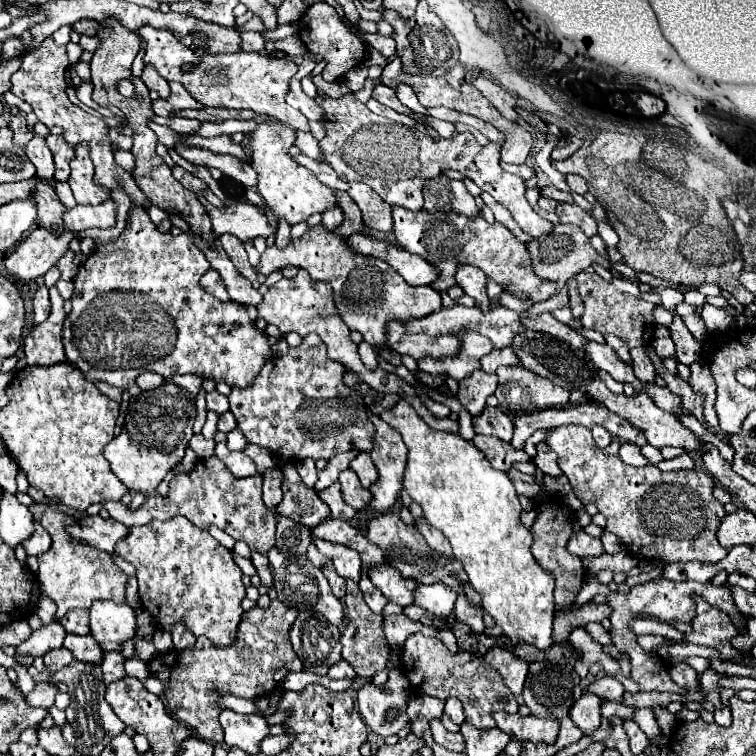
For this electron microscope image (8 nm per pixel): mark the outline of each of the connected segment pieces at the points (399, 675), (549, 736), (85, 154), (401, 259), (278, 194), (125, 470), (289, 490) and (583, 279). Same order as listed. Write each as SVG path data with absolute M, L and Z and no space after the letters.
M392 669L384 685L366 683L358 689L358 711L364 723L378 735L396 735L406 723L406 701L412 685L400 669Z
M498 711L494 715L496 727L518 741L530 741L534 745L546 743L552 745L558 737L558 723L554 719L538 719L534 715L522 717L522 715L510 715L506 711Z
M88 143L76 145L76 157L70 163L70 187L74 191L74 197L78 205L98 205L110 199L110 191L102 185L96 185L94 181L94 165L90 159L90 147Z
M352 235L352 239L346 241L354 251L362 255L378 257L390 267L394 267L410 285L432 285L440 277L440 271L432 263L402 247L390 245L386 241L378 241L370 235Z
M268 119L262 121L254 131L244 135L250 139L250 159L254 161L254 171L258 173L256 191L264 197L266 205L274 209L274 215L278 219L300 223L306 221L312 213L324 213L326 209L338 205L334 191L322 185L310 169L300 167L288 155L288 143L296 141L296 131L292 127L286 127L276 119Z
M172 381L162 383L156 389L142 391L128 403L122 433L114 437L104 449L112 473L130 489L140 493L154 493L166 473L184 457L188 441L192 439L192 423L196 417L196 401L184 389Z
M282 465L280 471L284 475L284 483L282 483L284 499L276 511L282 517L288 517L310 529L316 527L318 523L322 523L324 517L330 517L328 505L322 503L322 499L316 495L316 491L308 489L302 483L294 465Z
M582 271L582 273L576 275L576 281L578 281L578 291L584 299L584 313L580 317L582 327L600 331L602 335L612 333L612 335L620 337L630 349L632 347L644 347L644 345L650 343L652 331L656 327L652 303L646 303L642 299L636 299L632 295L616 291L616 287L610 281L604 281L596 273L584 273Z

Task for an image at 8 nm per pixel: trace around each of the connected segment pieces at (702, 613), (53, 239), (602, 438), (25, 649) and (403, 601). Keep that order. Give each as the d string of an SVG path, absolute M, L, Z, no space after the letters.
M696 599L696 617L692 621L692 633L684 635L686 643L696 643L696 645L708 645L720 651L724 659L738 659L742 653L730 645L730 639L740 635L736 631L732 619L718 611L716 607L704 603L704 599Z
M34 229L6 259L6 269L22 281L32 281L44 275L50 267L58 263L60 257L68 253L72 239L82 239L74 231L64 231L62 235L52 235L48 229Z
M594 427L594 429L592 429L592 435L594 435L594 441L596 441L596 445L598 445L600 449L608 447L610 441L612 441L612 435L610 435L604 427Z
M50 623L44 625L38 631L32 631L32 635L20 645L16 647L16 655L32 655L32 657L42 657L44 653L48 653L54 647L62 647L64 641L64 627L60 623Z
M382 563L376 565L368 571L370 581L374 583L374 587L378 587L384 597L392 603L398 603L402 607L412 605L412 591L416 589L416 581L414 579L404 579L396 567Z

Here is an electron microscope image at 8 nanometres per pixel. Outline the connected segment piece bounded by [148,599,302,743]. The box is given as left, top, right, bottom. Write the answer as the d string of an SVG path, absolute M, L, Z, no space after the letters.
M276 599L268 609L252 607L250 611L244 611L238 623L236 639L226 647L214 645L206 637L198 637L190 649L170 649L168 653L158 653L148 663L148 671L150 677L160 679L166 685L164 699L170 707L170 713L176 719L182 719L180 723L192 727L202 739L210 743L222 743L224 731L218 723L222 707L218 701L224 695L236 695L244 699L268 697L280 687L282 679L290 671L302 671L302 661L296 657L288 637L296 615L298 611L294 607L286 607Z

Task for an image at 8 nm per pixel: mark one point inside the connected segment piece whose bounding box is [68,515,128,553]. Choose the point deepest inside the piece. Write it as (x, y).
(104, 533)

